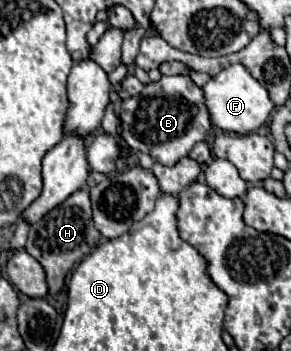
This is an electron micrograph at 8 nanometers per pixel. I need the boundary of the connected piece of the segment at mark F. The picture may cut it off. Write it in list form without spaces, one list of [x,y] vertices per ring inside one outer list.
[[[231,64],[229,68],[221,70],[203,86],[203,90],[205,90],[205,104],[209,106],[211,112],[211,122],[227,132],[237,134],[255,132],[259,126],[267,122],[269,114],[275,108],[275,102],[269,98],[267,88],[259,80],[255,80],[243,64]]]

